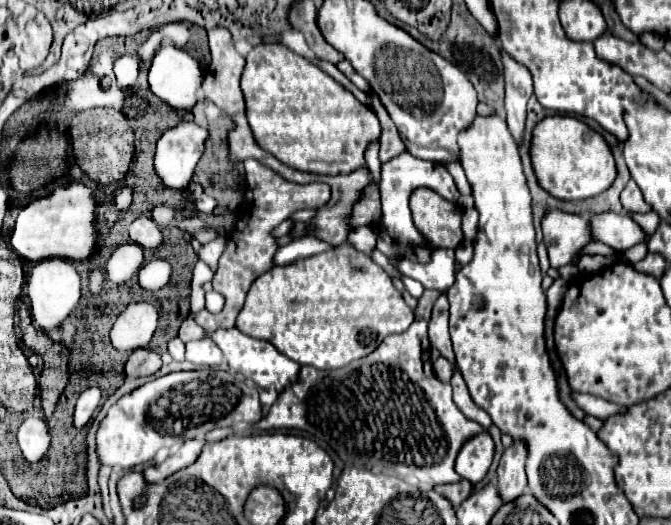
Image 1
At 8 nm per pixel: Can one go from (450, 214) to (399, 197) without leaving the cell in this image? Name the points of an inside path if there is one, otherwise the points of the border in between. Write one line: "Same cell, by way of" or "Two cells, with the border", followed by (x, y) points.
Two cells, with the border (413, 223), (412, 215), (410, 215), (410, 195), (412, 195), (414, 189), (427, 187), (436, 190), (440, 195), (443, 195), (444, 199), (457, 203)

